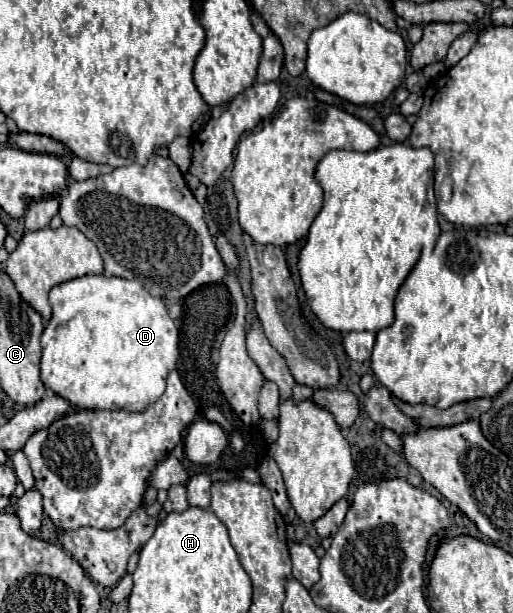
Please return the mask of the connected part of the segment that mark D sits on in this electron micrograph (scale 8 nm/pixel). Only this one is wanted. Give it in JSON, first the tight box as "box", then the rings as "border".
{"box":[41,274,179,412],"border":[[[87,274],[81,278],[73,278],[67,282],[61,282],[57,286],[51,288],[49,292],[49,302],[53,308],[53,316],[47,322],[43,334],[41,334],[41,348],[43,348],[43,356],[41,356],[41,380],[45,384],[45,388],[53,390],[57,396],[65,398],[67,402],[71,402],[77,408],[83,410],[125,410],[125,412],[145,412],[151,404],[155,404],[161,394],[165,392],[165,382],[167,376],[171,374],[171,370],[175,370],[177,364],[177,344],[179,344],[179,330],[173,324],[173,320],[167,314],[167,306],[161,298],[151,296],[143,284],[139,284],[139,280],[125,280],[125,278],[109,278],[109,276],[97,276],[97,274]]]}

